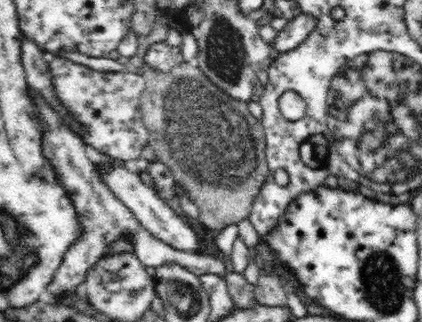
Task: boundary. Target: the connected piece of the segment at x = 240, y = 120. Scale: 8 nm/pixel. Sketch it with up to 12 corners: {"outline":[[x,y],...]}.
{"outline":[[144,64],[141,118],[216,231],[269,176],[261,121],[201,69]]}

